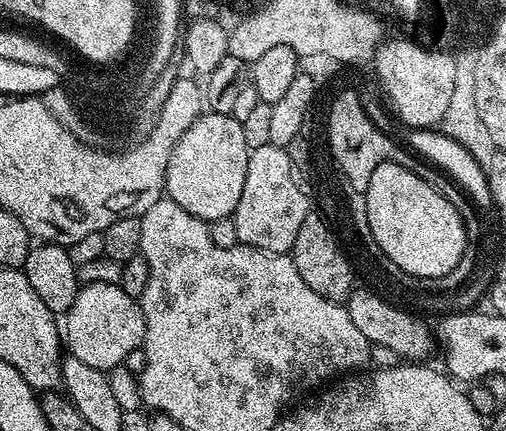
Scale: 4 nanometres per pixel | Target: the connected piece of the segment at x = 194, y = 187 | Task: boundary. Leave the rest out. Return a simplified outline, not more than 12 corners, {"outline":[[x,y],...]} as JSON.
{"outline":[[202,113],[171,149],[165,195],[196,219],[239,205],[249,146]]}

